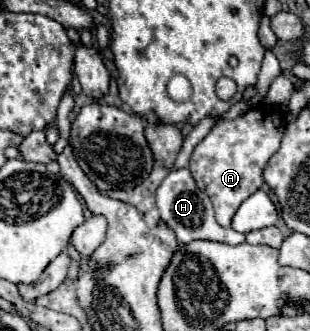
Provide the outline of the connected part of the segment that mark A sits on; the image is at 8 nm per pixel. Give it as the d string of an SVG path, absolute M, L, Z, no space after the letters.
M260 105L232 121L220 121L194 147L190 157L190 171L194 173L200 189L210 197L216 221L222 227L230 227L240 203L262 187L264 167L268 165L268 159L278 151L284 127L284 119L278 115L278 111Z

